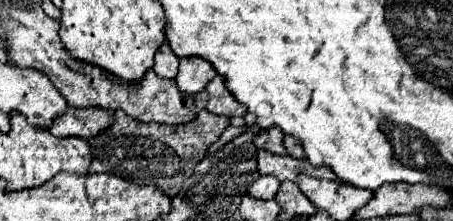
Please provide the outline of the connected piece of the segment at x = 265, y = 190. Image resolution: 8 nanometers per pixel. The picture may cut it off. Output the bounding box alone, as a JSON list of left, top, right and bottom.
[249,174,281,200]

